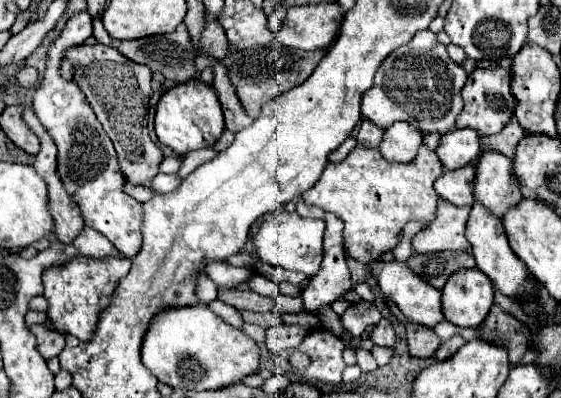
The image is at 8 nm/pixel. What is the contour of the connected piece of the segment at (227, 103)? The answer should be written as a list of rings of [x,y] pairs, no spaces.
[[[214,64],[214,88],[218,92],[218,98],[220,98],[220,104],[222,104],[222,110],[224,110],[224,120],[226,120],[226,130],[230,132],[240,132],[242,128],[250,126],[254,120],[244,112],[230,80],[228,80],[228,74],[226,74],[226,68],[224,64]]]

